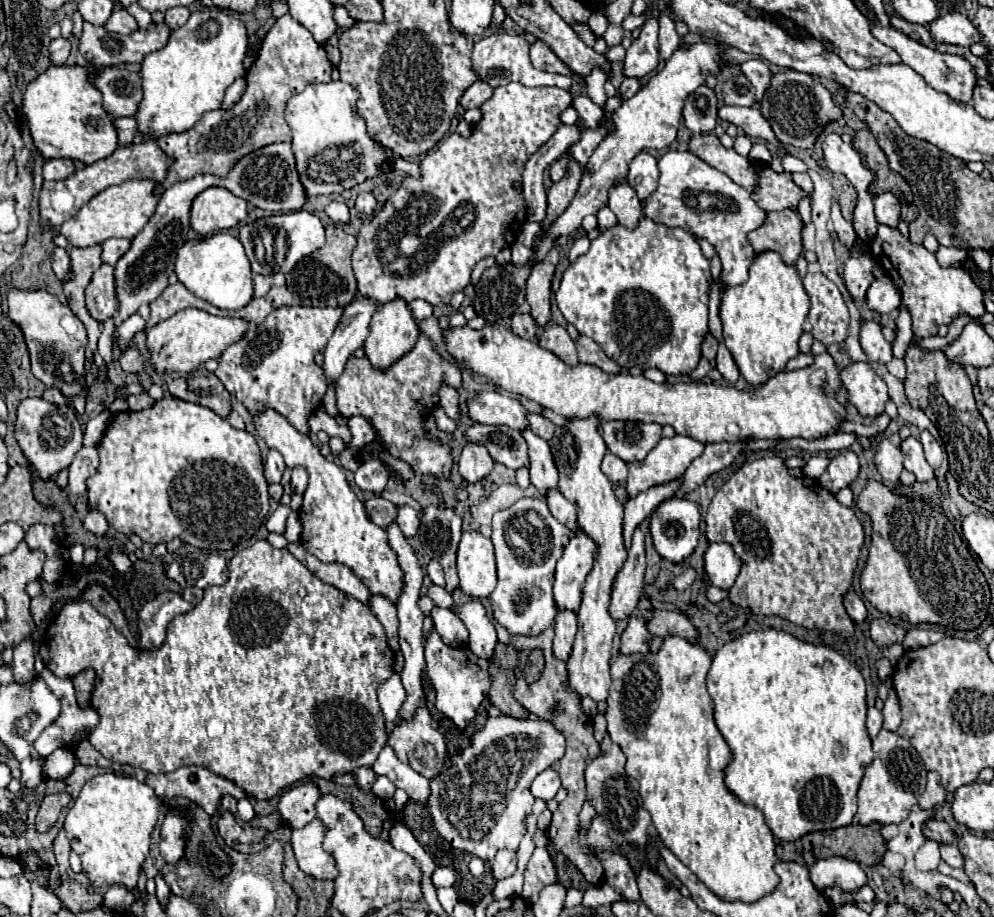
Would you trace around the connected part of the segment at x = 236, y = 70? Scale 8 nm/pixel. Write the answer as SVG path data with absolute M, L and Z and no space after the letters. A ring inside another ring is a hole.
M208 8L208 10L198 10L190 14L188 22L174 30L172 36L168 38L168 44L162 50L156 50L142 60L142 100L140 108L134 116L140 132L146 136L166 136L174 132L186 132L192 128L204 112L218 110L224 98L226 88L236 80L246 74L244 70L244 56L246 56L246 44L248 44L248 34L246 28L240 20L232 18L228 12L218 10L218 8Z

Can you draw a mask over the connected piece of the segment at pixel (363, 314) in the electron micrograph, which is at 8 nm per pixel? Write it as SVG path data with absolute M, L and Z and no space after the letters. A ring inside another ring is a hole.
M358 296L348 306L344 306L340 324L336 326L324 352L326 362L322 368L328 378L328 384L334 384L338 380L346 366L346 360L354 354L354 350L358 350L364 344L372 314L376 310L378 304L370 296Z

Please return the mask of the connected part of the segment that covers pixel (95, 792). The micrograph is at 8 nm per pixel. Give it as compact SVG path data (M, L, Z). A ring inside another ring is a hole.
M100 774L88 780L64 820L66 838L82 860L82 872L92 886L122 884L138 894L136 882L150 852L150 836L158 820L158 796L136 778Z

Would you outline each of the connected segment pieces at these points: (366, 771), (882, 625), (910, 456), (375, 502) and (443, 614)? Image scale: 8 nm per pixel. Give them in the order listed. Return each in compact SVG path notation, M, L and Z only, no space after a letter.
M358 768L354 776L358 780L358 786L362 786L362 789L372 788L372 784L374 784L374 772L372 772L372 768Z
M878 618L878 620L872 620L870 624L870 636L878 648L886 648L892 644L902 644L906 630L884 618Z
M908 438L902 442L904 454L904 468L916 476L916 482L930 482L934 480L934 470L924 458L924 450L918 438Z
M374 496L370 500L364 502L368 516L374 524L378 524L380 528L388 528L388 524L396 522L396 506L388 500L384 500L382 496Z
M434 608L432 618L436 622L436 632L442 636L444 644L458 648L468 644L468 630L464 622L448 608Z

